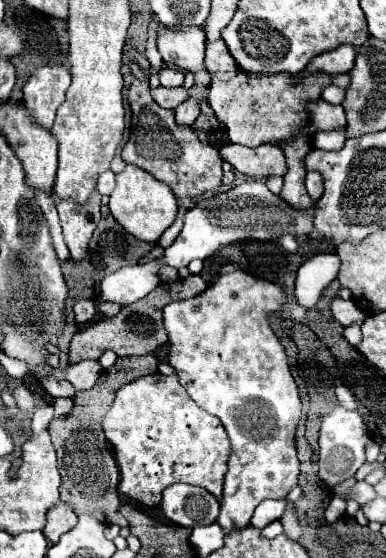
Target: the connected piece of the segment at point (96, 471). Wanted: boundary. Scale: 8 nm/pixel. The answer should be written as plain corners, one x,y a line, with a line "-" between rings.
144,354
144,356
130,356
130,358
118,358
116,364
108,370
104,370
94,384
94,388
78,392
74,396
74,408
62,416
50,422
50,436
52,444
58,452
58,468
62,476
62,486
60,486
60,498
74,508
76,514
90,514
96,516
98,520
106,524
116,524
116,526
126,526
126,518
120,514
120,494
118,494
118,464
112,454
112,448
104,436
102,430
102,418
110,410
116,390
122,388
124,384
156,374
158,370
158,360
154,354

